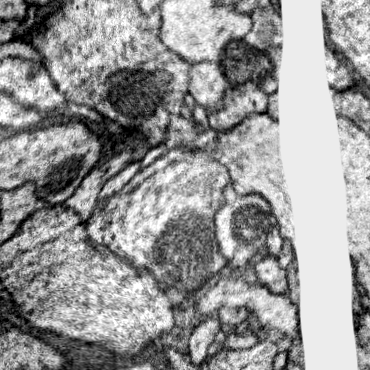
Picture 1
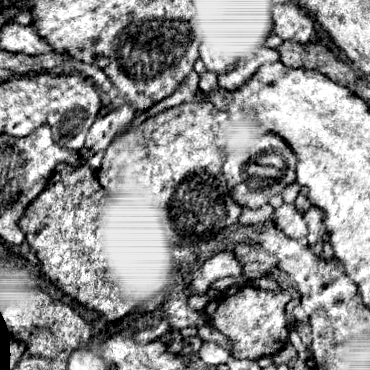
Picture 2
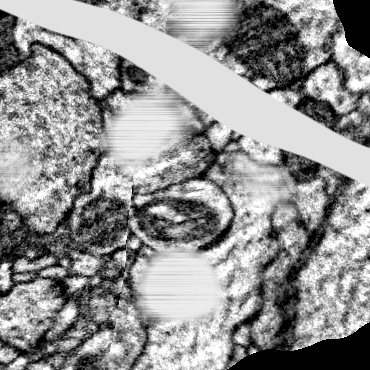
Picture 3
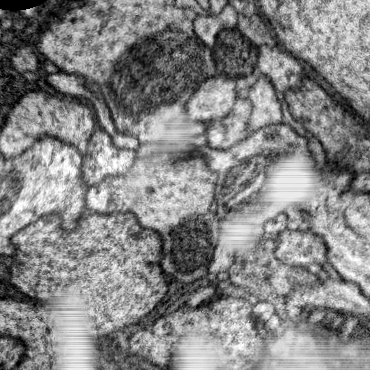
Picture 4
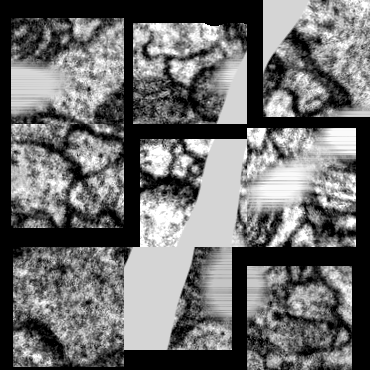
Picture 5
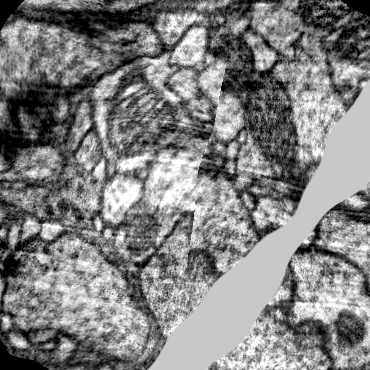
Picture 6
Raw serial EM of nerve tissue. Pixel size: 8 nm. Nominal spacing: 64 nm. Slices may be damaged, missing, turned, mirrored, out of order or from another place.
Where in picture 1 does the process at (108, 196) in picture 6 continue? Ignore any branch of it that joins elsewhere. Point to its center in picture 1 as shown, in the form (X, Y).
(199, 346)

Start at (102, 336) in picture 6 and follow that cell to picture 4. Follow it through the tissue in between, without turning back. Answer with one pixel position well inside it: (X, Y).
(216, 339)

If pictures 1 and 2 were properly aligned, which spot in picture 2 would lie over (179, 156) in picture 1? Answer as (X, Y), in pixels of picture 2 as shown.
(180, 113)

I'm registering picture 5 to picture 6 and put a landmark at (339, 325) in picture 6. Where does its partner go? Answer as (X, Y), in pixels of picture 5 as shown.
(24, 208)

